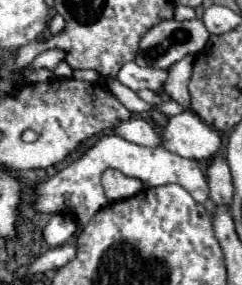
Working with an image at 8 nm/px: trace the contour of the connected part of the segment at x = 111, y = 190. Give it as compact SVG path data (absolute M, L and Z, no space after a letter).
M107 169L103 173L103 189L109 201L121 201L121 199L137 195L143 189L143 183L139 179L123 175L121 171Z

